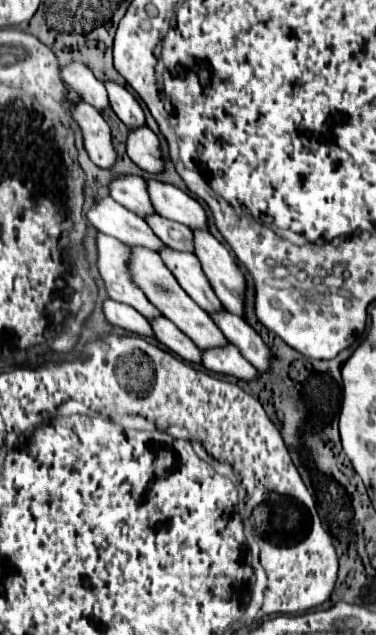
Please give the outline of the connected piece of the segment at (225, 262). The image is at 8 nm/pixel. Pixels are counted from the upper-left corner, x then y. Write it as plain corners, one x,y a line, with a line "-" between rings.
195,230
195,256
199,258
205,276
225,310
237,316
245,314
247,280
229,250
205,230

